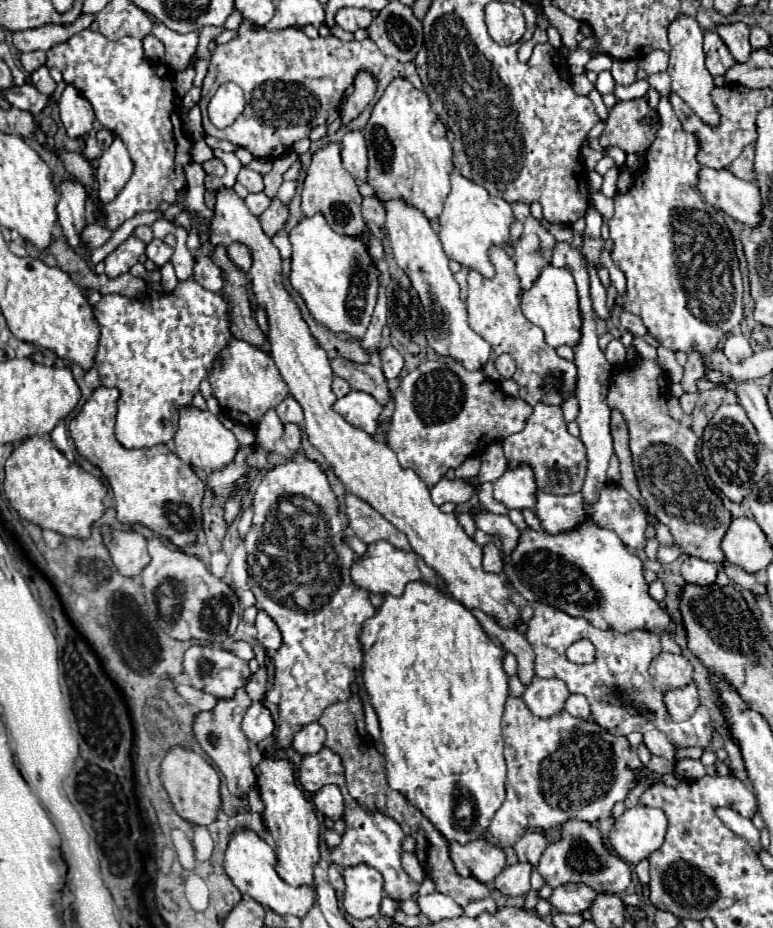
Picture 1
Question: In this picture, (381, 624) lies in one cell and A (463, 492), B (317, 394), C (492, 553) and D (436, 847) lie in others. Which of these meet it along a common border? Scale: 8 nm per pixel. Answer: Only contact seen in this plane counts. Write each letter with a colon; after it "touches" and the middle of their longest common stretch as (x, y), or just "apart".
A: apart
B: touches (458, 601)
C: apart
D: touches (411, 802)

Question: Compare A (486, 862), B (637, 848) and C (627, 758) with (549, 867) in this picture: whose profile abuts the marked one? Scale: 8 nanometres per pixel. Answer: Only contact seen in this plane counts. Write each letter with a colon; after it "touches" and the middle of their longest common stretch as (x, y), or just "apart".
A: apart
B: touches (622, 858)
C: touches (577, 818)

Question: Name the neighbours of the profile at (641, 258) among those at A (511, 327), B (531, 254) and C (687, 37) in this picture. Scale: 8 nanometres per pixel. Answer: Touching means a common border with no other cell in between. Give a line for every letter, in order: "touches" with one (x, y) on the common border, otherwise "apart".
A: apart
B: apart
C: touches (670, 80)

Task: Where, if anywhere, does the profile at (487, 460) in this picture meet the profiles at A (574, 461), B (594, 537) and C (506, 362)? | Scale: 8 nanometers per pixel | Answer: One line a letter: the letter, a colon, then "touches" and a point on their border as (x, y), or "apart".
A: touches (504, 454)
B: apart
C: apart

